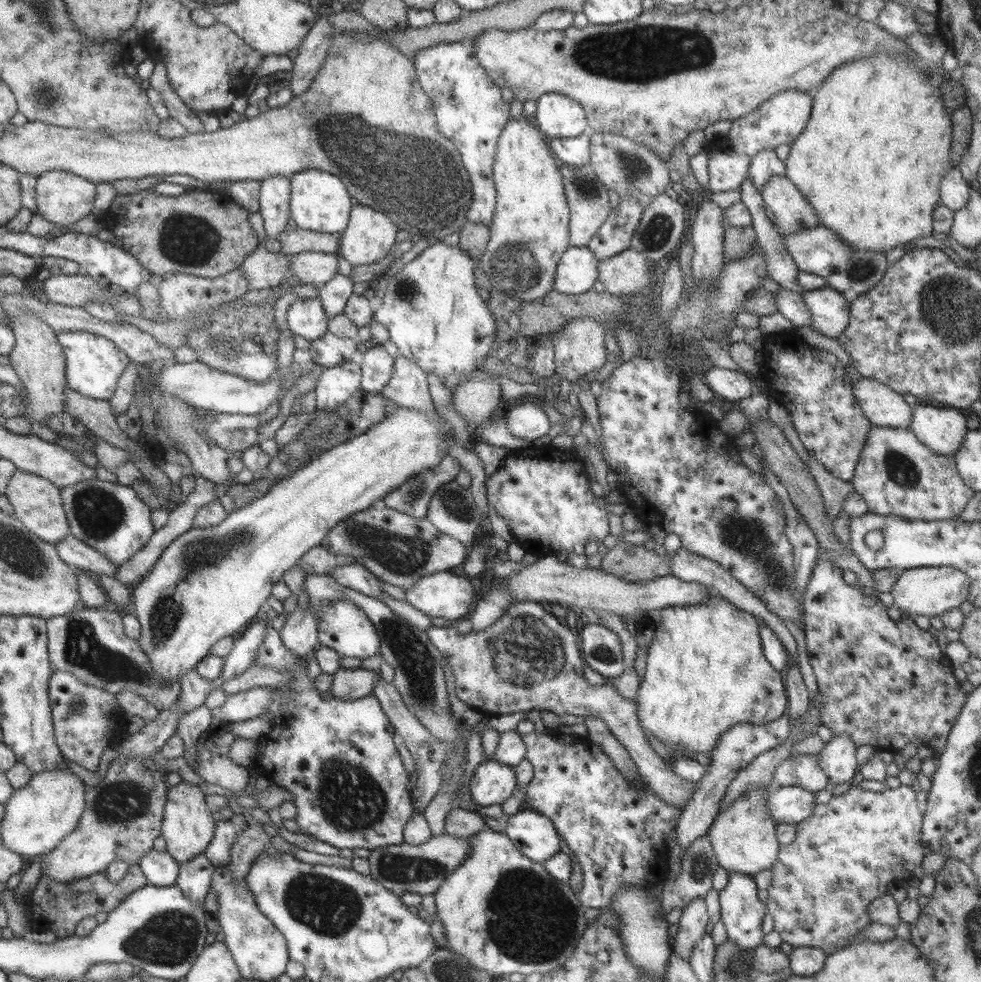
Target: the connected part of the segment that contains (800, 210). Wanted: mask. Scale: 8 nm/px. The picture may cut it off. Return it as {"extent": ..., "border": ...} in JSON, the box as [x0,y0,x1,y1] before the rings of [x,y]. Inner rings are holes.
{"extent":[761,175,820,238],"border":[[[785,175],[783,176],[771,176],[769,180],[764,184],[761,190],[762,200],[765,206],[772,210],[773,220],[771,223],[777,228],[778,235],[782,238],[791,232],[801,232],[809,228],[815,228],[820,224],[818,216],[815,211],[812,211],[812,206],[806,203],[804,196],[795,188],[795,185]]]}

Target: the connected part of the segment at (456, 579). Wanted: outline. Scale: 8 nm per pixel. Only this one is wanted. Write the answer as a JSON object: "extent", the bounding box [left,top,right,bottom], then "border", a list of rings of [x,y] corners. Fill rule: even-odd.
{"extent":[403,571,477,621],"border":[[[440,571],[427,576],[422,576],[416,580],[407,590],[403,590],[408,604],[416,608],[419,612],[430,617],[441,617],[450,621],[461,621],[467,618],[473,610],[473,604],[477,600],[473,581],[470,577],[458,576],[450,571]]]}

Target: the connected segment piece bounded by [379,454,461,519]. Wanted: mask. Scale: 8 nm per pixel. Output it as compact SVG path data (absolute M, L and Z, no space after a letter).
M448 454L435 465L435 468L410 476L395 490L385 494L379 503L404 515L423 518L426 516L433 491L439 488L439 485L453 481L460 470L460 464Z

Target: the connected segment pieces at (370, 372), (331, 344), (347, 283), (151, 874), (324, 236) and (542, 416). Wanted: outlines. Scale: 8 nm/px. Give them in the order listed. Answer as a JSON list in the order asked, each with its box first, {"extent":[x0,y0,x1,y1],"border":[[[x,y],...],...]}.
[{"extent":[360,346,393,393],"border":[[[381,346],[369,348],[363,354],[363,361],[360,364],[361,390],[379,393],[391,378],[393,368],[393,358]]]},{"extent":[308,331,357,368],"border":[[[326,331],[323,336],[309,343],[308,352],[313,364],[329,368],[351,361],[351,355],[357,348],[356,343],[357,340],[334,336],[331,332]]]},{"extent":[317,272,353,320],"border":[[[337,272],[331,280],[317,289],[319,291],[317,298],[322,304],[325,317],[329,320],[331,317],[342,314],[345,303],[353,294],[353,283],[349,277]]]},{"extent":[138,849,178,887],"border":[[[151,849],[138,861],[141,872],[149,884],[166,887],[175,885],[178,873],[178,862],[171,858],[168,852]]]},{"extent":[275,225,339,256],"border":[[[286,225],[275,239],[279,240],[282,253],[293,256],[303,251],[336,253],[339,237],[339,234],[313,232]]]},{"extent":[505,400,551,443],"border":[[[541,400],[537,403],[526,401],[513,406],[506,412],[505,425],[513,437],[538,443],[546,441],[551,429],[551,423],[543,410]]]}]

